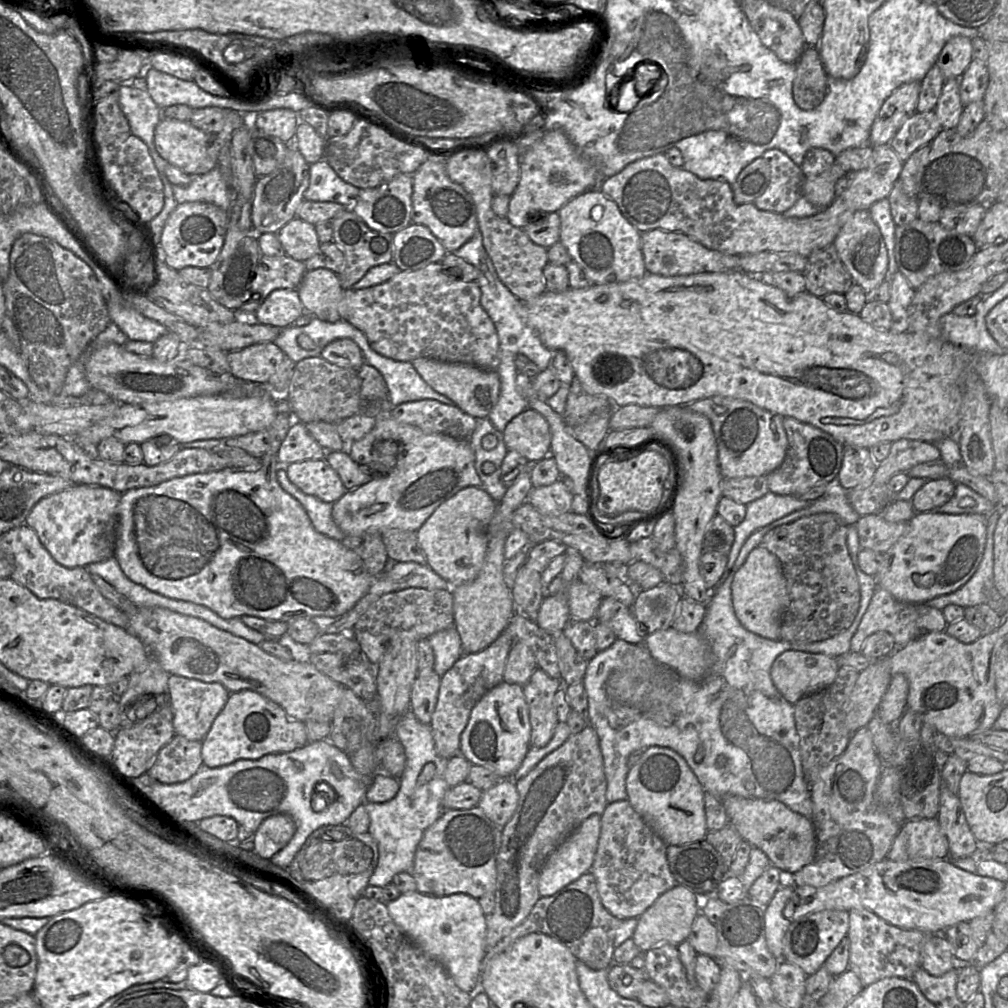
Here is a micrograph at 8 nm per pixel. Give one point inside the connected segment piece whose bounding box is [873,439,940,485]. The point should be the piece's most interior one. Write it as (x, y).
(904, 454)

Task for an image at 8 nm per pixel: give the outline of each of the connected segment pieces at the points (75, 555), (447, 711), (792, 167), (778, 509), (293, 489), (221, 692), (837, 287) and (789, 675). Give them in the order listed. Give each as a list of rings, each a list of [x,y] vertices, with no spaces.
[[[75,484],[36,503],[25,524],[32,528],[54,560],[66,568],[86,567],[114,555],[118,526],[118,506],[122,493],[96,485]]]
[[[505,630],[489,647],[478,653],[464,653],[440,678],[440,689],[431,728],[439,756],[449,759],[460,753],[461,734],[475,705],[494,687],[504,681],[504,672],[513,639]]]
[[[767,150],[762,155],[762,158],[767,161],[770,167],[770,182],[764,193],[755,199],[753,203],[760,210],[783,214],[803,195],[805,175],[802,168],[796,165],[791,158],[781,150]]]
[[[770,491],[748,503],[744,520],[734,527],[734,542],[728,554],[726,570],[717,586],[725,581],[743,544],[753,532],[811,503],[812,501],[801,500],[799,496],[777,495]]]
[[[285,467],[276,472],[276,477],[281,487],[302,504],[316,531],[340,542],[347,536],[332,518],[333,503],[303,493],[289,480]]]
[[[178,675],[168,678],[168,702],[173,711],[176,735],[191,741],[202,741],[215,718],[226,704],[230,692],[220,683],[206,683]]]
[[[833,244],[812,252],[806,258],[806,290],[814,296],[845,294],[854,284]]]
[[[788,650],[774,660],[770,676],[774,686],[784,699],[794,705],[801,698],[830,686],[834,682],[839,669],[836,660],[824,654]]]

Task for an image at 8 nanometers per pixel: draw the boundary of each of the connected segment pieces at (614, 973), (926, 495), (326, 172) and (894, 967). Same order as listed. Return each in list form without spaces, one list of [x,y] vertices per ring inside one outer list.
[[[613,963],[609,967],[608,981],[610,987],[626,999],[636,999],[640,986],[647,979],[644,970],[637,969],[631,964]]]
[[[944,477],[927,480],[914,494],[911,505],[916,513],[928,512],[947,503],[954,495],[955,483]]]
[[[324,158],[310,164],[309,175],[305,200],[335,202],[350,209],[360,195],[361,190],[340,178]]]
[[[866,909],[849,911],[849,968],[863,984],[863,989],[883,978],[910,978],[921,968],[920,953],[928,935],[918,930],[893,926]]]

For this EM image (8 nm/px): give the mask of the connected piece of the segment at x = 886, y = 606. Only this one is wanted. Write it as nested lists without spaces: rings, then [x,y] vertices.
[[[877,586],[869,606],[850,642],[850,651],[861,652],[865,640],[878,631],[890,633],[896,647],[903,647],[912,640],[930,633],[945,631],[948,622],[941,610],[924,603],[905,603],[894,598],[887,590]]]

